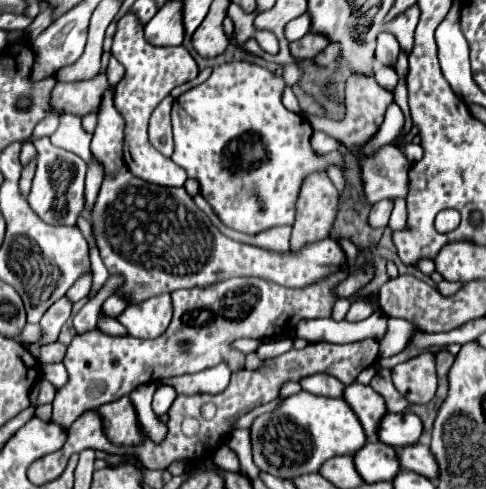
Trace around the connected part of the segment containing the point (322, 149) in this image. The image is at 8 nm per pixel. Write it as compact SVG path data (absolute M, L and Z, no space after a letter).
M313 132L311 136L311 148L317 152L317 154L329 154L329 152L335 152L339 150L343 144L331 136L327 136L325 132Z

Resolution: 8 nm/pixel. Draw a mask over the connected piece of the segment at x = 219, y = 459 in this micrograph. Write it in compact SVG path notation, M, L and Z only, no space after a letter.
M222 444L214 453L214 463L220 468L240 473L241 468L239 464L239 460L235 452L233 452L227 444Z

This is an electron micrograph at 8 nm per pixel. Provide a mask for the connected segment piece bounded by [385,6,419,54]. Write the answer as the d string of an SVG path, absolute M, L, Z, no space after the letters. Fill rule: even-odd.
M411 6L407 12L397 16L389 26L385 24L385 30L397 38L397 42L405 54L409 50L413 50L413 34L415 34L417 20L419 20L419 8Z

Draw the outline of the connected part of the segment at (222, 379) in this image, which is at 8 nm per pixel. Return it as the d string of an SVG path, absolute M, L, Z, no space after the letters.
M221 362L213 368L207 368L197 374L187 376L175 376L175 378L163 378L159 384L169 384L177 390L177 394L195 394L195 392L207 392L207 394L219 394L229 384L231 370L227 362Z

